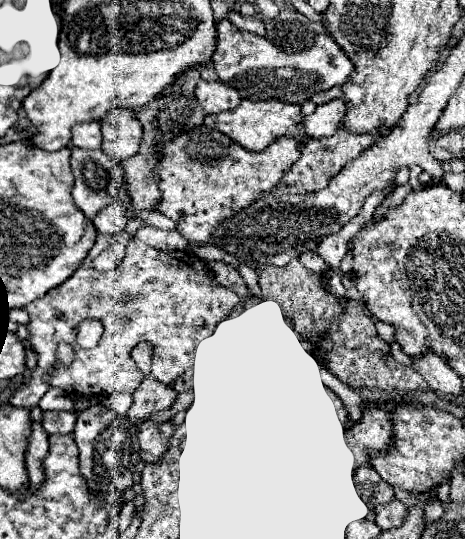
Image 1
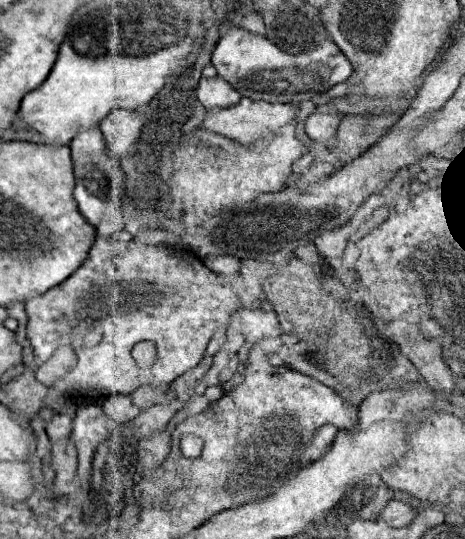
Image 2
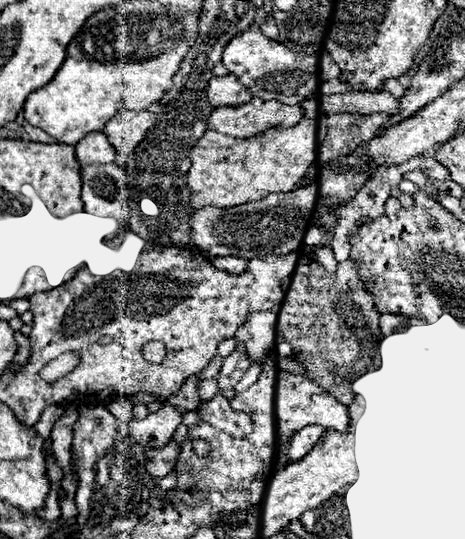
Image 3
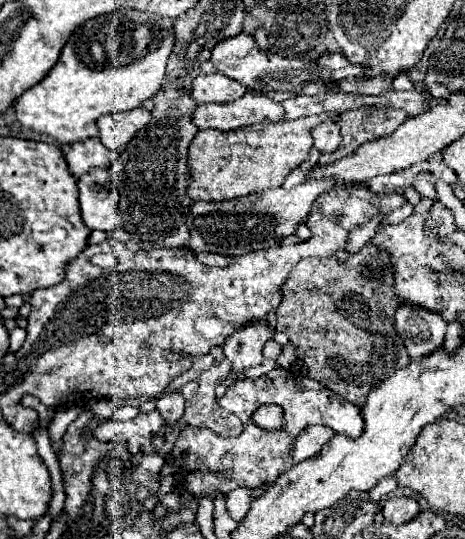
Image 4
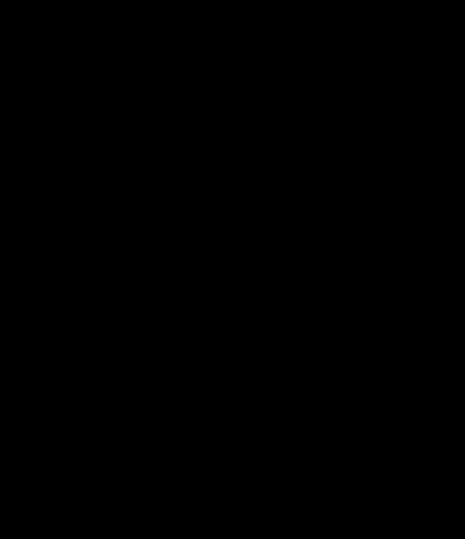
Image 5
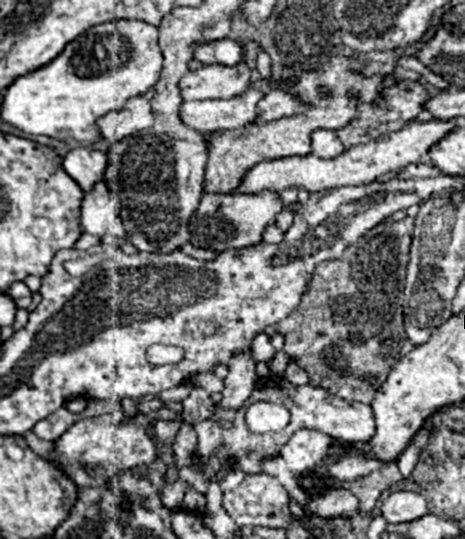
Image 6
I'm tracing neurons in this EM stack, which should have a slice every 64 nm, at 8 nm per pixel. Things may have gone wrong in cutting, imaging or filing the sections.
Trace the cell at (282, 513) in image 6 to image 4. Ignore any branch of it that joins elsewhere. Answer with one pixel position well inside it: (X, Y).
(238, 501)

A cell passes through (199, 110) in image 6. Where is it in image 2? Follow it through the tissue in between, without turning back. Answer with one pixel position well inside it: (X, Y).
(251, 120)

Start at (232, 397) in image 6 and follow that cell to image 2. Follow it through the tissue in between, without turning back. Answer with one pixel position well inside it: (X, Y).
(254, 323)

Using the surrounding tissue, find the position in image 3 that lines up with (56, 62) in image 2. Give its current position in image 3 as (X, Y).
(62, 62)

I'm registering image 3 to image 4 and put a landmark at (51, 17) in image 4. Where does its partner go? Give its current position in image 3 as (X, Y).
(57, 17)

